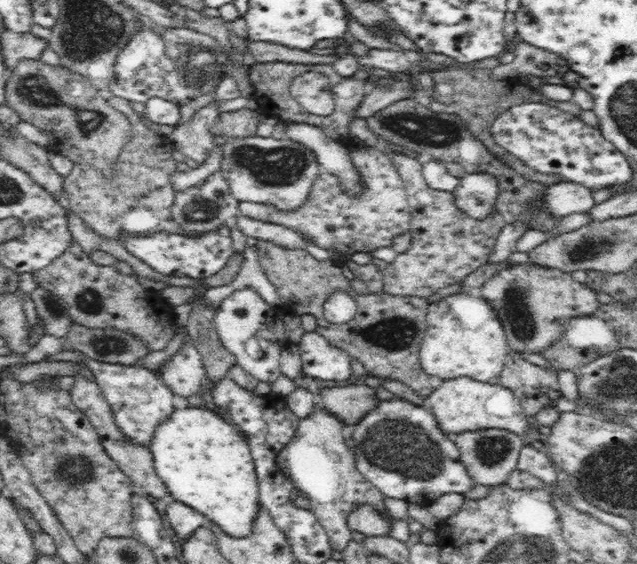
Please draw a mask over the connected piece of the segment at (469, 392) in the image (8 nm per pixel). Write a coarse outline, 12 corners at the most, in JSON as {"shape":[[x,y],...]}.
{"shape":[[466,376],[441,381],[424,406],[447,436],[531,428],[519,399]]}

